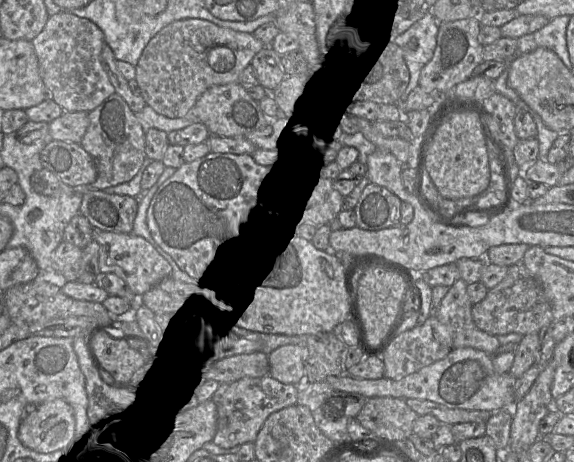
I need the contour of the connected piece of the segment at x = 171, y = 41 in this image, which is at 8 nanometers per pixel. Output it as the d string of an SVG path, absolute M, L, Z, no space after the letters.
M204 19L177 20L147 44L136 66L136 81L146 104L168 118L181 118L210 87L239 82L243 70L266 45L250 33L218 26Z

